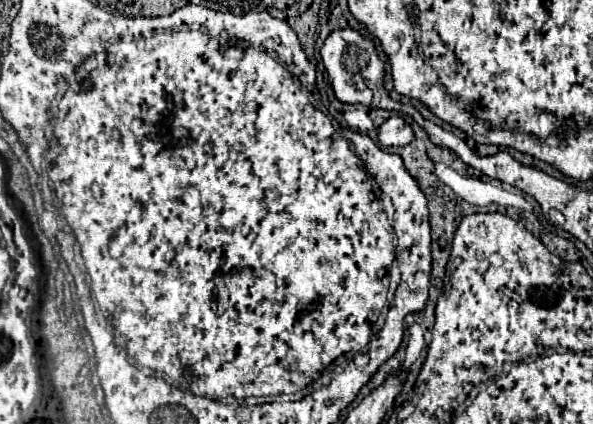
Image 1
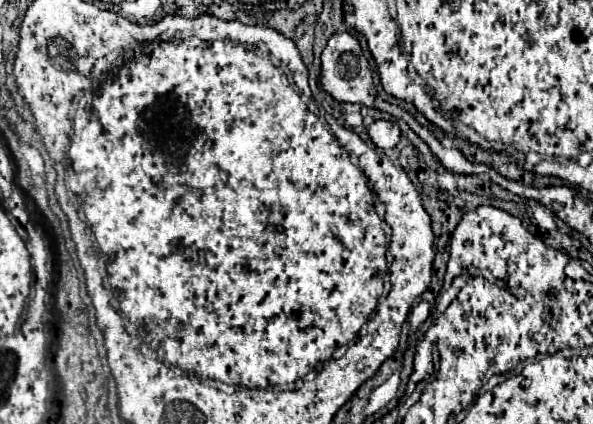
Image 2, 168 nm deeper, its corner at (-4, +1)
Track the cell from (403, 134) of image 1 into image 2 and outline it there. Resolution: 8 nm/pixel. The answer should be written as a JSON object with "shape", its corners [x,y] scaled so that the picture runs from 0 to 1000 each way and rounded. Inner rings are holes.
{"shape":[[[634,283],[621,297],[621,321],[637,349],[654,354],[675,335],[675,302],[661,283]]]}

